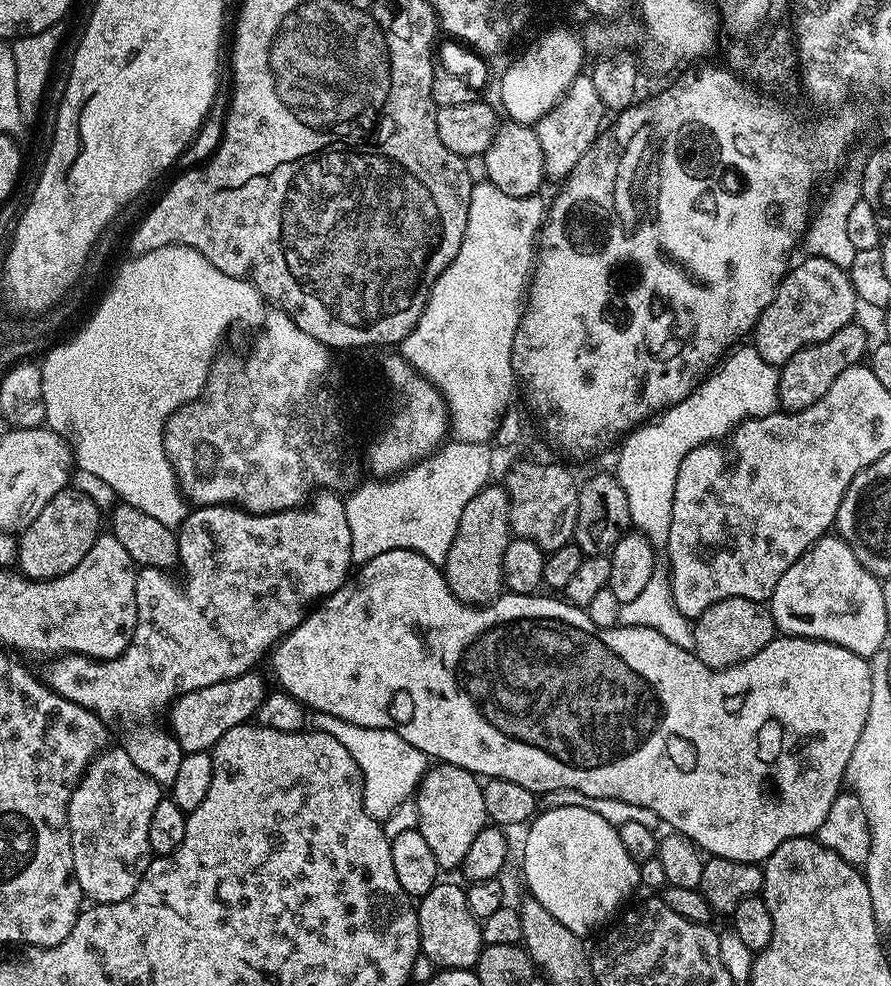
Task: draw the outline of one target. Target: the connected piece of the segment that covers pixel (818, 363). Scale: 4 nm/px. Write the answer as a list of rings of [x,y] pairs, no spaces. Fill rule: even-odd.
[[[856,322],[847,324],[830,338],[798,350],[794,357],[779,365],[778,398],[783,411],[801,412],[814,406],[814,402],[818,402],[818,398],[822,398],[822,394],[830,390],[834,378],[838,378],[843,370],[865,359],[870,343],[868,344],[865,330],[858,324]]]

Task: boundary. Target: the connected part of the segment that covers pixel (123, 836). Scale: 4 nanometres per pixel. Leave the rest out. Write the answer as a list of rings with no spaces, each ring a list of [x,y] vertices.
[[[109,747],[89,764],[88,771],[70,798],[68,825],[74,854],[74,874],[81,893],[87,899],[89,896],[92,904],[122,902],[122,898],[130,898],[130,894],[138,890],[138,882],[142,882],[142,874],[146,874],[148,864],[154,858],[150,846],[150,814],[154,814],[154,806],[158,806],[161,799],[160,785],[154,782],[154,778],[138,770],[134,762],[130,762],[130,754],[123,747]]]

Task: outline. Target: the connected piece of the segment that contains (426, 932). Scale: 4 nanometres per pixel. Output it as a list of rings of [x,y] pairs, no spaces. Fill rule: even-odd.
[[[438,882],[425,896],[419,897],[416,913],[420,930],[420,951],[437,969],[475,969],[480,952],[485,947],[480,933],[481,921],[470,914],[468,894],[456,884]]]

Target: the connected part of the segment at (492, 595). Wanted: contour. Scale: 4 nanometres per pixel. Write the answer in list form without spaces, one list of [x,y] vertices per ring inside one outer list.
[[[496,482],[474,494],[474,498],[466,502],[466,510],[462,510],[462,522],[458,522],[458,534],[454,534],[442,571],[450,590],[463,604],[490,604],[501,595],[504,588],[502,556],[510,539],[509,510],[508,492]]]

